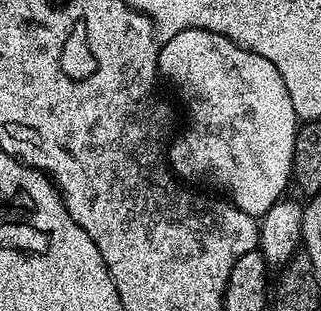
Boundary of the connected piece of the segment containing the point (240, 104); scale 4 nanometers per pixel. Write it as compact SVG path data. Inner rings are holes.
M179 29L167 37L170 38L167 41L165 38L158 50L158 71L178 88L190 112L186 130L169 142L170 168L183 182L195 186L211 185L240 211L261 219L270 207L283 199L286 184L291 184L294 171L294 144L300 119L296 111L292 111L292 99L288 99L288 87L284 87L280 71L264 59L264 55L253 53L232 39L207 29Z

